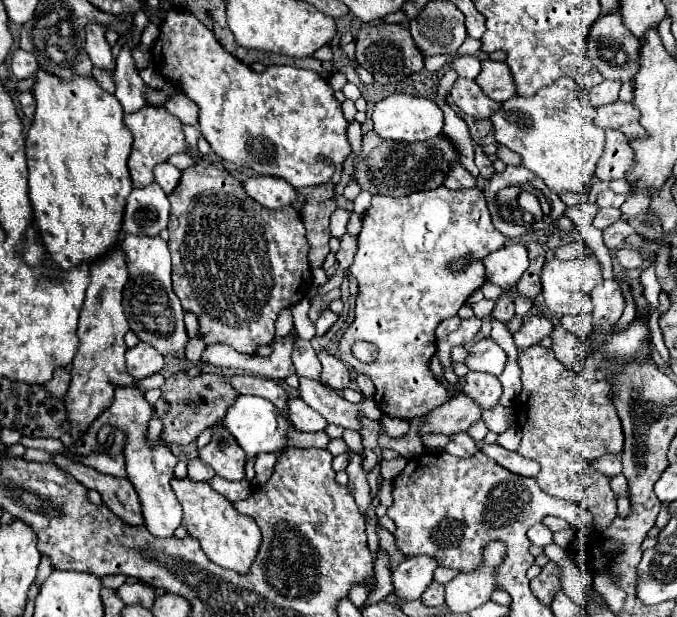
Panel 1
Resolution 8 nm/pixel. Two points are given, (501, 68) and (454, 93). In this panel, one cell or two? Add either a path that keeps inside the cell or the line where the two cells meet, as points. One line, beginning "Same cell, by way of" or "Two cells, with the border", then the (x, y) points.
Two cells, with the border (475, 79), (475, 82), (478, 84), (478, 87), (481, 88), (481, 90), (491, 100), (495, 100), (495, 102), (501, 103)

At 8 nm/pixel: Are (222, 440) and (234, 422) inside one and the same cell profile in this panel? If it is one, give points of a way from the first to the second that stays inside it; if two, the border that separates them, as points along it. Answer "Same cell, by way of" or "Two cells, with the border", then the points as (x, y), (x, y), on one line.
Two cells, with the border (221, 422), (221, 424), (235, 437), (235, 440), (239, 443), (239, 446), (243, 448), (247, 456)

